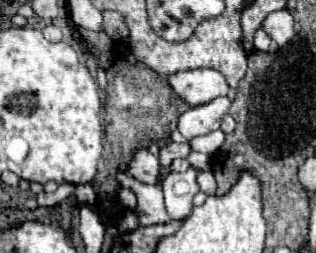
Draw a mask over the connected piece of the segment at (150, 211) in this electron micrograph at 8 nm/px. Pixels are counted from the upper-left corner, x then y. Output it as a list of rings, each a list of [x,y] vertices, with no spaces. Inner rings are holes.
[[[116,173],[116,181],[122,187],[128,187],[136,193],[138,197],[138,207],[136,207],[136,215],[140,217],[140,225],[164,225],[170,223],[170,215],[166,213],[164,207],[164,195],[162,195],[162,187],[160,185],[144,185],[138,183],[132,175],[128,173]]]

